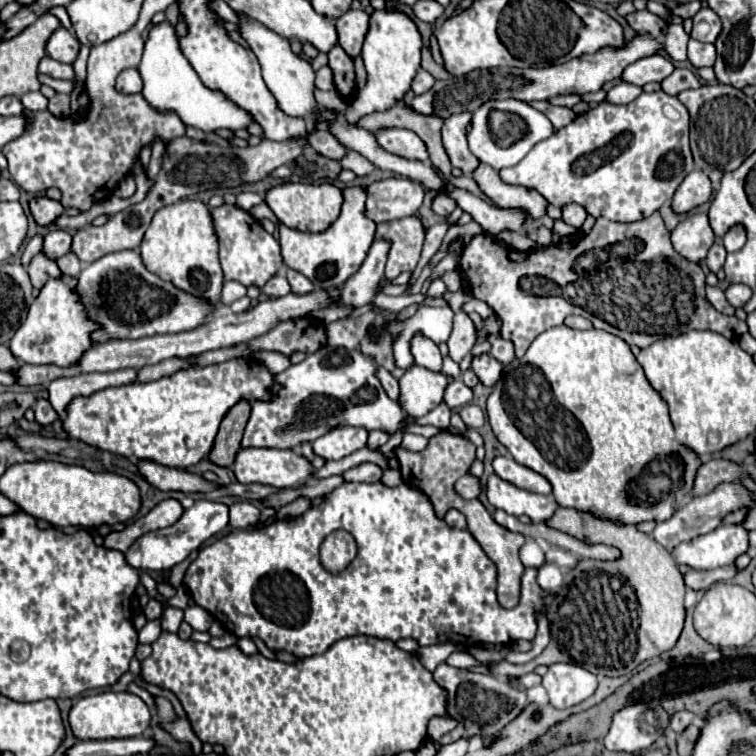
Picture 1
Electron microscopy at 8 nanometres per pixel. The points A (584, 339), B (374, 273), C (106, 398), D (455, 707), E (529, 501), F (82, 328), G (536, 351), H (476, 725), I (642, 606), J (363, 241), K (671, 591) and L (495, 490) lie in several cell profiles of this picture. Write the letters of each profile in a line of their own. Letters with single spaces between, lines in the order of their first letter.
A G
B
C
D H
E L
F
I K
J

